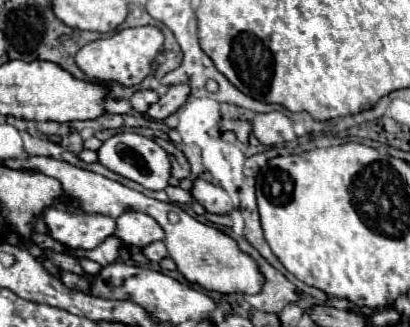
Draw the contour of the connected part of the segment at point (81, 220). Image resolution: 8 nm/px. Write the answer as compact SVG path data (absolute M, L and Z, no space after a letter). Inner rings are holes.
M54 206L44 208L44 222L54 240L66 248L80 250L94 250L108 238L108 234L114 234L116 228L116 222L110 216L82 214L66 206L60 206L60 210Z

